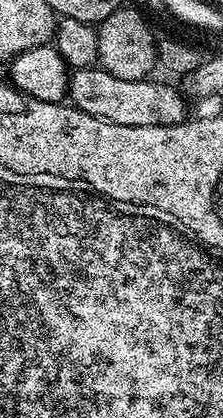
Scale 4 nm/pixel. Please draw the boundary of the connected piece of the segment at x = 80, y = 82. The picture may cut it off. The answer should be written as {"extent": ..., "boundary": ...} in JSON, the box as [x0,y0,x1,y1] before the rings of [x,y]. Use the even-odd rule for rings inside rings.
{"extent":[68,68,187,126],"boundary":[[[101,68],[75,70],[70,75],[68,102],[77,110],[88,112],[88,116],[96,116],[112,124],[171,126],[177,122],[187,121],[187,99],[175,87],[174,91],[172,87],[161,86],[154,81],[120,80],[120,76],[112,76],[107,70]]]}

